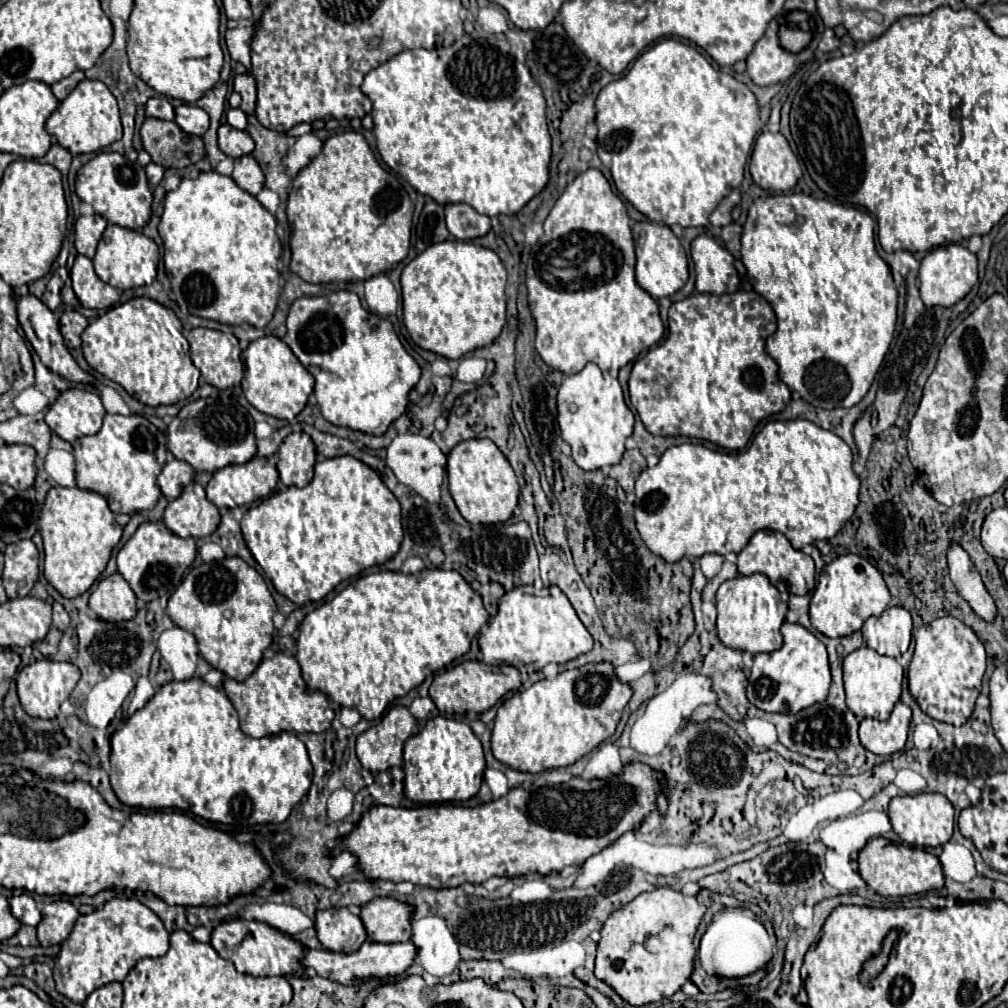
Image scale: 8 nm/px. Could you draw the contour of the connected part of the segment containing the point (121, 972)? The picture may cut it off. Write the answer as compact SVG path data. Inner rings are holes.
M111 899L101 909L81 915L73 933L63 941L53 967L57 991L75 1003L83 1003L95 989L123 981L125 975L143 957L161 957L169 951L169 933L161 919L135 899Z

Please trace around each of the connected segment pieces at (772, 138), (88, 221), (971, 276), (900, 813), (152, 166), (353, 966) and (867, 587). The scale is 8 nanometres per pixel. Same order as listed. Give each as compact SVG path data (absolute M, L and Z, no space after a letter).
M763 131L757 137L749 171L759 187L773 193L791 191L801 177L801 167L787 139L771 131Z
M89 215L89 217L79 217L75 223L75 247L81 255L95 257L97 253L97 243L107 227L107 219L101 215Z
M959 243L937 247L921 261L919 281L921 281L919 291L921 291L923 303L927 303L929 307L933 305L951 307L957 301L961 301L977 283L977 255Z
M939 793L901 795L901 797L891 799L889 819L891 819L893 831L901 837L901 841L915 845L915 847L937 847L937 845L945 845L953 835L955 809L951 801Z
M149 163L149 165L145 167L145 171L147 171L147 177L149 177L151 187L157 187L157 185L161 183L161 179L163 179L165 167L163 167L163 165L157 165L157 163Z
M365 941L363 947L351 955L347 953L333 953L333 951L323 951L323 949L307 949L301 967L307 971L313 971L325 979L339 981L339 983L355 983L355 979L365 979L365 977L391 977L391 975L401 975L415 957L415 945L411 941L405 943L377 943L377 941Z
M843 555L831 561L819 575L811 597L811 623L827 637L847 637L859 631L871 615L881 615L889 601L889 589L877 567L859 555Z

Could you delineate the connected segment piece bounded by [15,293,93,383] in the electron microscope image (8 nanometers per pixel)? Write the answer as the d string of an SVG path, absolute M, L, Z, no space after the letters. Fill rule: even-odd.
M15 293L15 303L17 303L17 317L19 317L19 323L25 331L25 337L27 341L33 345L35 353L41 357L41 361L55 373L63 375L65 379L71 379L71 381L79 381L79 383L93 383L93 377L87 375L77 363L75 359L71 357L71 353L67 351L65 343L63 343L63 337L61 337L61 331L59 331L59 319L45 307L45 303L35 297L35 295L19 295Z

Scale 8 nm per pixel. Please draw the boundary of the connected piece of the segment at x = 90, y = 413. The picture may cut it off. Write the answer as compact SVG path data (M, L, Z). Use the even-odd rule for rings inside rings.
M67 389L49 407L45 423L65 441L95 435L101 429L105 409L101 397L83 389Z

